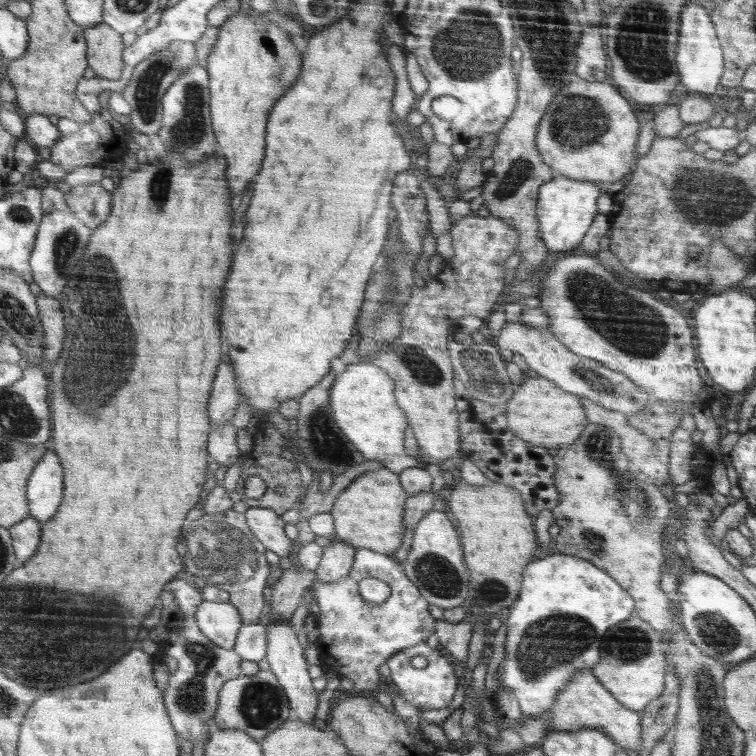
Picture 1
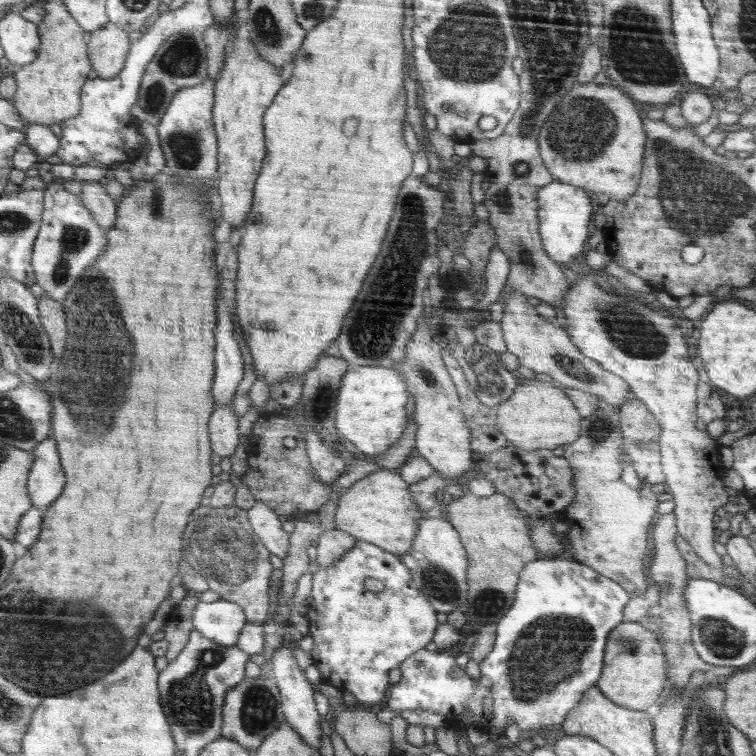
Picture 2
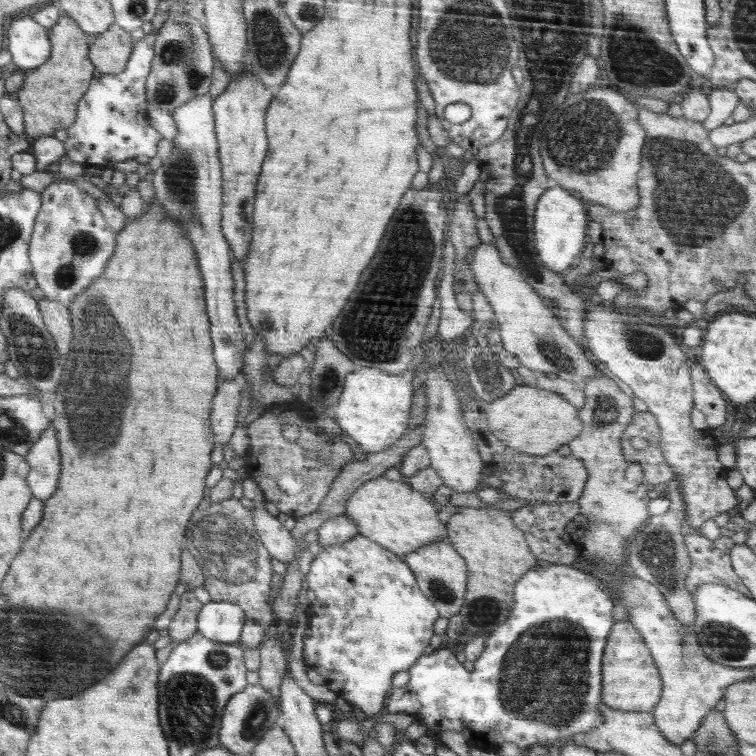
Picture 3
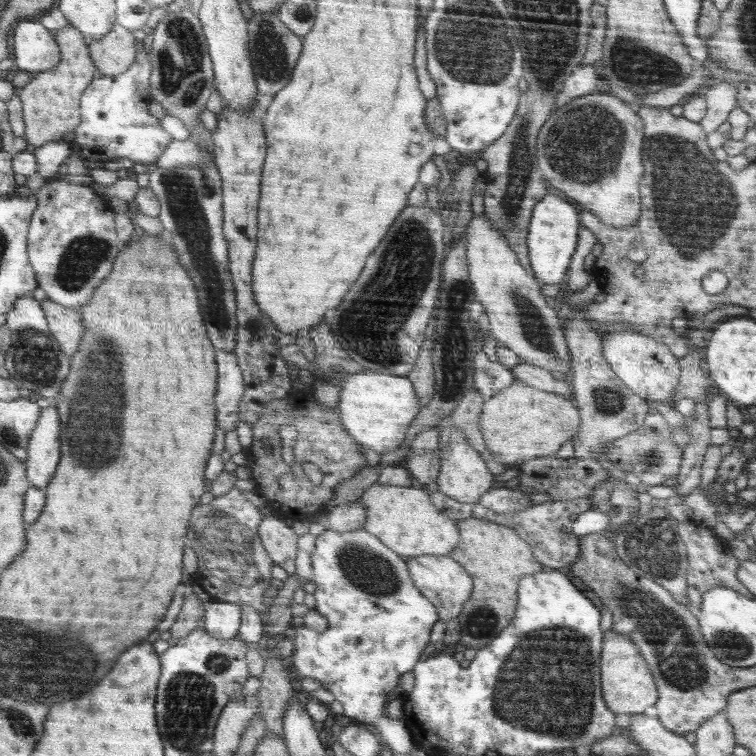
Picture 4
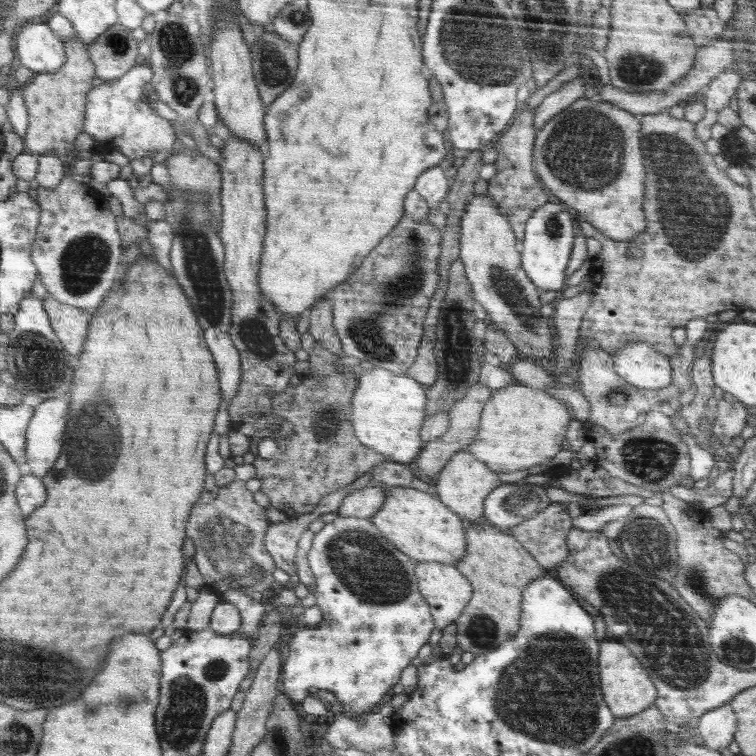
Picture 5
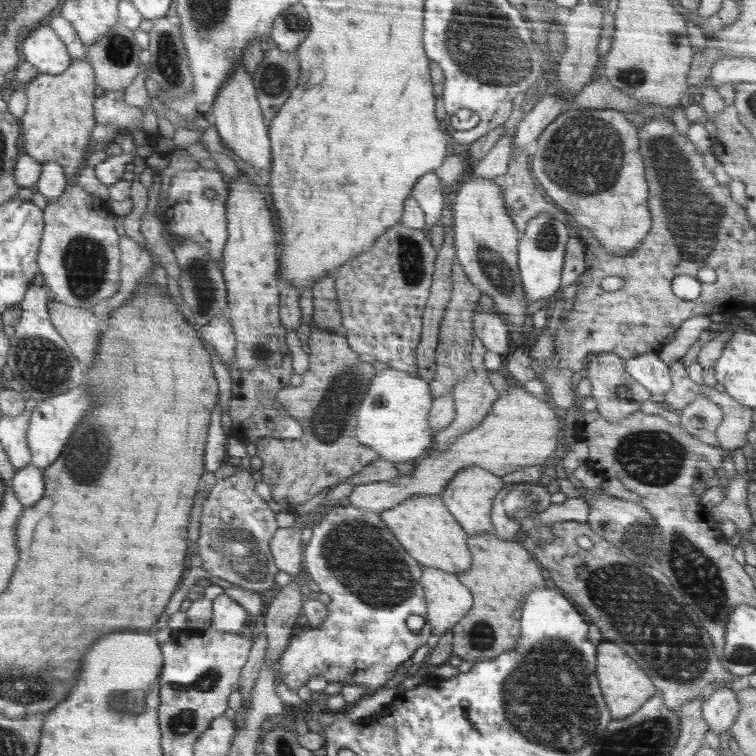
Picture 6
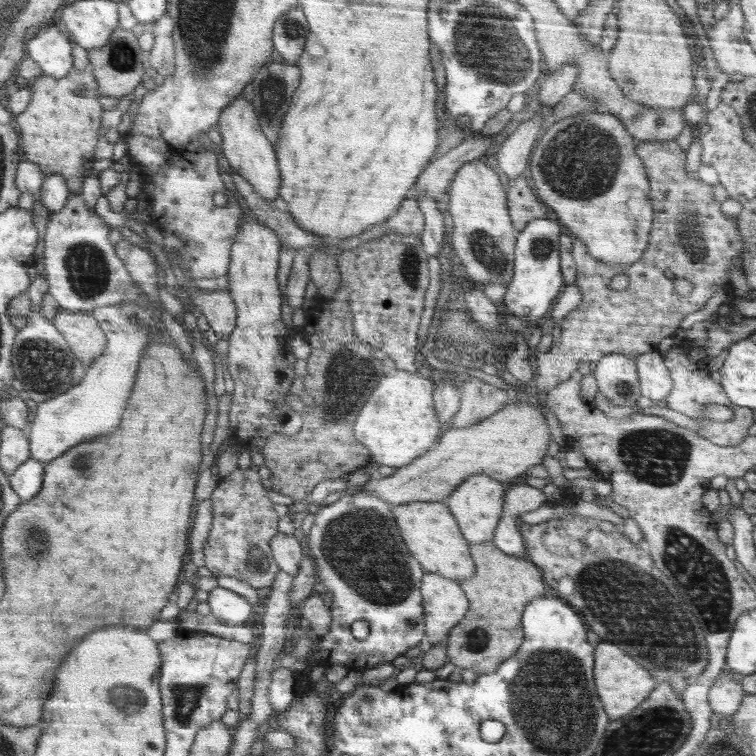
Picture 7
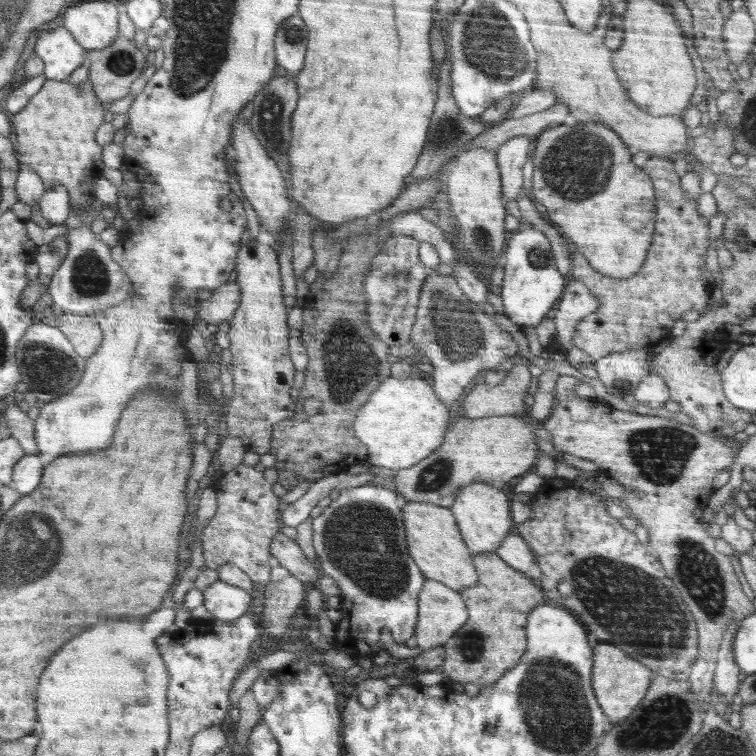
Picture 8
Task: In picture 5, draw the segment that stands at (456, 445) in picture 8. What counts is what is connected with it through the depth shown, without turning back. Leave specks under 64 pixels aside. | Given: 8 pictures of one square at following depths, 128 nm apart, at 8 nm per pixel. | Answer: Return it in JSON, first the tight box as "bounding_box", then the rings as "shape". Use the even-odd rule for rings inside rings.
{"bounding_box":[337,381,570,518],"shape":[[[514,381],[492,392],[481,412],[480,430],[464,451],[470,451],[496,473],[522,471],[522,468],[544,464],[560,452],[570,424],[570,409],[543,389]],[[364,487],[352,491],[342,501],[337,510],[339,516],[355,516],[356,518],[369,518],[379,512],[387,494],[386,487]]]}

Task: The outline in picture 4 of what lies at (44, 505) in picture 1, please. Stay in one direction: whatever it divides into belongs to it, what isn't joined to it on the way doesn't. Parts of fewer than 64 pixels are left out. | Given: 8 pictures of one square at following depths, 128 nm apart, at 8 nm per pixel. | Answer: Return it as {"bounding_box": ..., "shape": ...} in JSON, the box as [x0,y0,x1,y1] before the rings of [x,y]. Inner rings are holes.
{"bounding_box":[28,405,63,488],"shape":[[[44,405],[43,417],[32,435],[28,474],[33,486],[47,488],[59,472],[63,458],[63,426],[58,408]],[[48,408],[48,410],[46,410]]]}

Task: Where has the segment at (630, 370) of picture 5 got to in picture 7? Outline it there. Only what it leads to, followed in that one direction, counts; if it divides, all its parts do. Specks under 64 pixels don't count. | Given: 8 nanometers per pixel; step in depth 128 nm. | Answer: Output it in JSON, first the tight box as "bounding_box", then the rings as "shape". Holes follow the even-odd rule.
{"bounding_box":[635,351,674,403],"shape":[[[659,351],[641,354],[635,358],[638,363],[639,389],[641,395],[650,398],[655,403],[665,399],[674,382],[668,376],[667,366],[664,366],[665,358]]]}

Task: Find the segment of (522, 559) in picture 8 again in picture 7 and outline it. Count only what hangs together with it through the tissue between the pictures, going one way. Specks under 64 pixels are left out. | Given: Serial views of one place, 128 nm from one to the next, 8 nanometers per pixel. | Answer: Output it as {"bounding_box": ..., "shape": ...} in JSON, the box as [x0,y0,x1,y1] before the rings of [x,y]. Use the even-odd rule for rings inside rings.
{"bounding_box":[493,483,548,558],"shape":[[[528,483],[506,489],[503,498],[503,516],[496,527],[493,543],[506,554],[527,558],[527,549],[520,531],[520,518],[524,512],[532,512],[548,502],[542,489]]]}

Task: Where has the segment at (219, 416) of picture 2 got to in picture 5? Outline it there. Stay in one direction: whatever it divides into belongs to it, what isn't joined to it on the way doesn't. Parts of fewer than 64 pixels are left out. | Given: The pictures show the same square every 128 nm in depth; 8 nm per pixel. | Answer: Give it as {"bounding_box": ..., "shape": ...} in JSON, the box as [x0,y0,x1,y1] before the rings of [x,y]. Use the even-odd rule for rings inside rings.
{"bounding_box":[206,328,241,403],"shape":[[[217,328],[206,329],[206,341],[215,355],[216,366],[219,366],[220,386],[224,400],[229,403],[237,394],[241,381],[241,358],[227,332]]]}

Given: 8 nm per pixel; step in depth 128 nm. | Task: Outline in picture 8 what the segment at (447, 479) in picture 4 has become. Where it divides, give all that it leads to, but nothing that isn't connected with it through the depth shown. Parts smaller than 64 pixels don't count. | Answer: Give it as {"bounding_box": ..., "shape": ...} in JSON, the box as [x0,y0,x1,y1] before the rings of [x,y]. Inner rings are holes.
{"bounding_box":[449,482,514,555],"shape":[[[473,482],[460,489],[454,504],[449,508],[454,512],[463,541],[467,543],[472,555],[494,553],[502,545],[504,537],[514,531],[511,517],[510,502],[500,487],[490,486],[488,483]]]}

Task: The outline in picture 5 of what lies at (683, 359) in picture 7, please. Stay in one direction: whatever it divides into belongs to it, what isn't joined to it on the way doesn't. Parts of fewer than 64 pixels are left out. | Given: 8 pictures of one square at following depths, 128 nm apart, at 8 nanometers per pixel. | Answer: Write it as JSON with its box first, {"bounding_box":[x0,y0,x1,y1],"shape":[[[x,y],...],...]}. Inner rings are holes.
{"bounding_box":[712,399,748,445],"shape":[[[722,399],[717,403],[717,415],[712,433],[719,438],[722,445],[731,444],[732,439],[740,435],[740,430],[745,427],[746,416],[748,412],[742,403]]]}

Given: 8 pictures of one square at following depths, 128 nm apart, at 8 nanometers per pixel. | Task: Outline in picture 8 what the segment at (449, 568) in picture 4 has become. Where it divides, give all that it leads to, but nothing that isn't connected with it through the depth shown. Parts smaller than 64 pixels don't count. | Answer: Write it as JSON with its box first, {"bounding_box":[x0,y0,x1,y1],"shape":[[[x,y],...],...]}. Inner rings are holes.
{"bounding_box":[415,579,468,651],"shape":[[[426,579],[424,594],[419,594],[419,618],[415,636],[418,647],[423,651],[444,646],[454,630],[464,626],[468,610],[460,594],[443,582]]]}

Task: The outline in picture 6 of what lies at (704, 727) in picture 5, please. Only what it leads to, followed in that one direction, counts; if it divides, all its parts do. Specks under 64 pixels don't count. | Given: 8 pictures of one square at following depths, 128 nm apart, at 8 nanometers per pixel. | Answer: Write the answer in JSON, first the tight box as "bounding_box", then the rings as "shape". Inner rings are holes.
{"bounding_box":[702,687,740,736],"shape":[[[718,687],[702,704],[702,714],[708,729],[718,736],[728,732],[738,716],[740,703],[730,687]]]}

